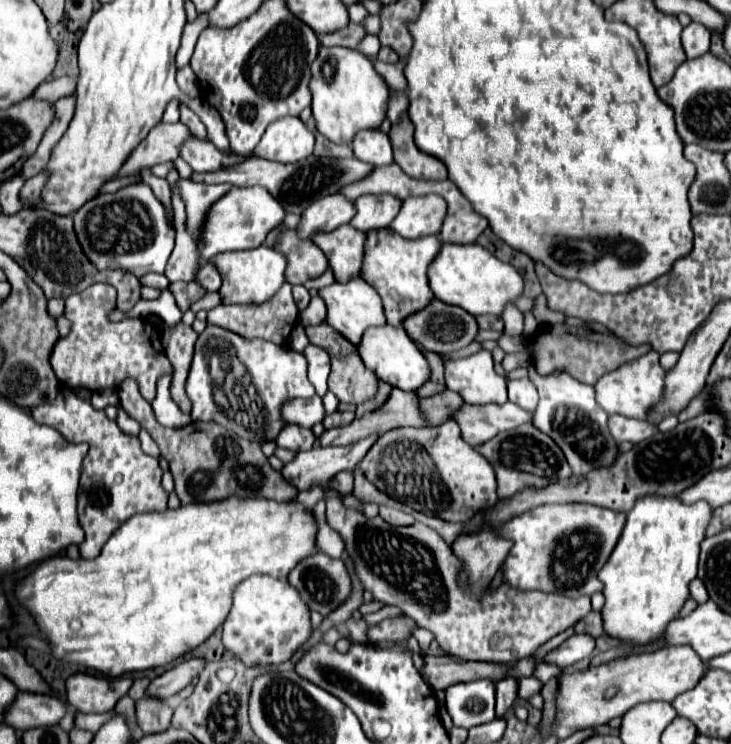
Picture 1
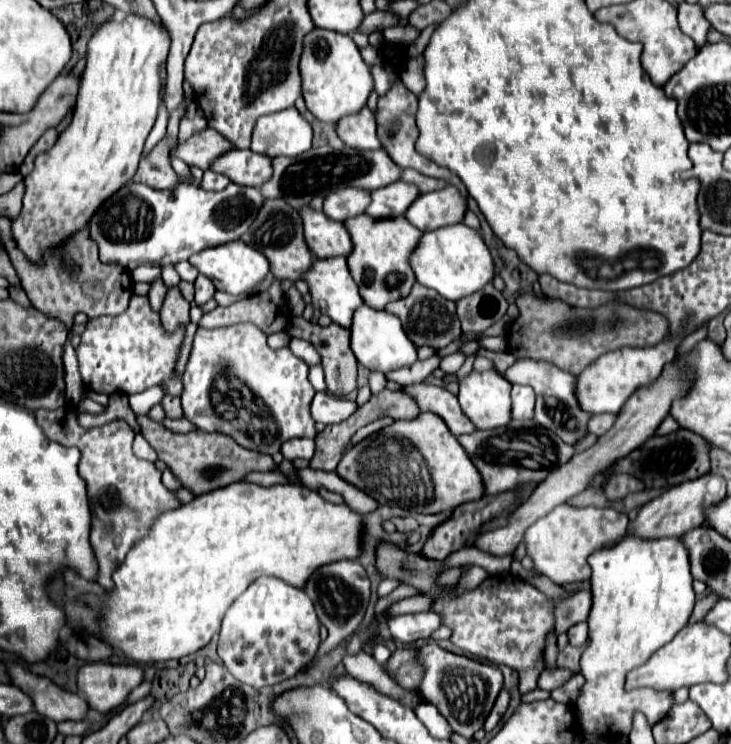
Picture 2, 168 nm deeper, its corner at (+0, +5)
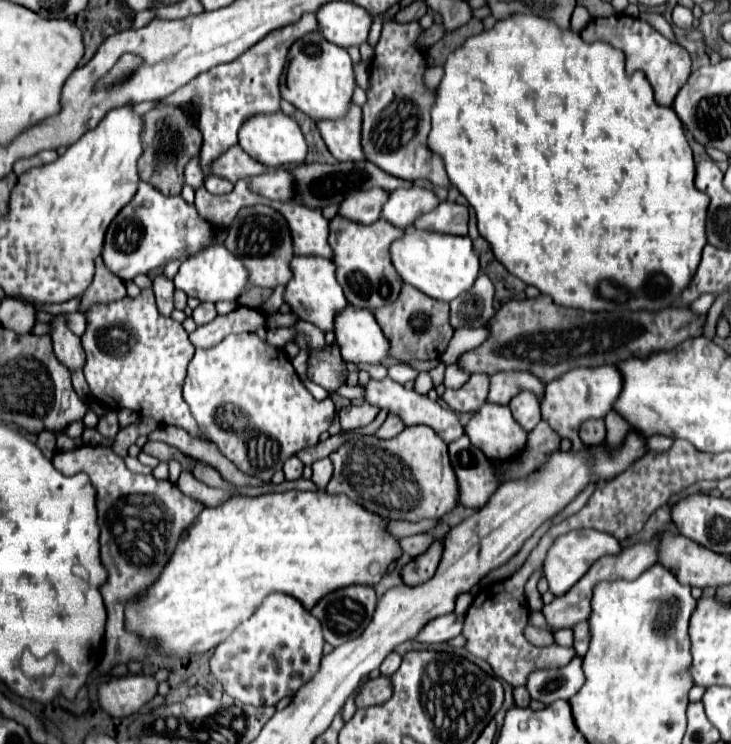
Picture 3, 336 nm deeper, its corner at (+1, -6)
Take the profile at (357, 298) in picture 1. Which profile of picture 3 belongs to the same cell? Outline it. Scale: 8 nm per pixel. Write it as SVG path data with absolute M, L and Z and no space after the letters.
M294 255L292 257L292 279L286 285L284 301L290 305L292 313L298 319L308 321L322 331L332 331L336 311L348 305L342 293L342 287L338 285L336 275L334 275L334 263L330 259L316 259L316 255L306 255L306 257Z

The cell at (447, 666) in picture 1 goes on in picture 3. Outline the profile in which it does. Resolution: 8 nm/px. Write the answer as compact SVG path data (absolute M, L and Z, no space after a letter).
M388 677L366 679L360 693L356 695L356 707L372 707L388 701L392 695L392 685Z

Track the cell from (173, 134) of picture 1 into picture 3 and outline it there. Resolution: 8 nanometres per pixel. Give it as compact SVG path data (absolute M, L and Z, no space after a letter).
M230 147L224 155L220 155L214 163L212 163L212 173L226 177L228 181L236 183L238 179L244 177L252 177L252 175L262 175L266 171L266 167L252 159L246 151L242 151L242 147Z

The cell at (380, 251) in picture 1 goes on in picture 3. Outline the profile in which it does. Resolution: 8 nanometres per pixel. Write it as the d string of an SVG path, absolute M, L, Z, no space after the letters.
M340 215L330 219L328 243L332 243L332 263L336 265L336 279L350 305L374 311L398 297L402 279L390 261L388 247L400 235L402 229L394 227L386 219L378 219L372 225L352 223L350 219L340 219Z

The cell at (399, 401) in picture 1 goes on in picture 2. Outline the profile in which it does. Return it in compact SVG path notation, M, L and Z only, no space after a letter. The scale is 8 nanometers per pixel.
M371 372L369 386L371 386L371 394L373 394L373 396L379 394L379 392L383 392L385 386L387 386L387 378L385 378L385 374L381 374L381 372Z

